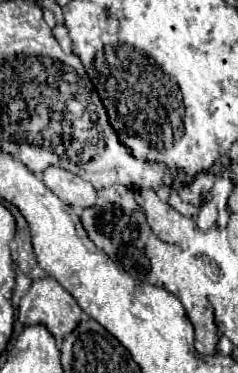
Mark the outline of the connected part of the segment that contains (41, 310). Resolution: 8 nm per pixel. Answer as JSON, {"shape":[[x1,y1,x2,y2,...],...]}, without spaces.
{"shape":[[51,277,33,281,31,289,21,299,17,319,27,325,45,325,55,337,57,347,63,337,75,329,81,319,77,301]]}

